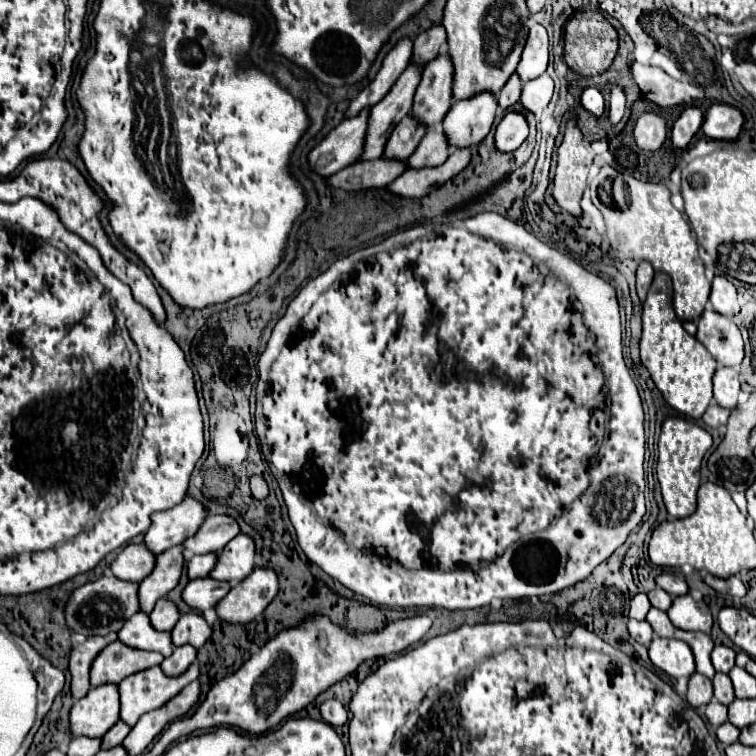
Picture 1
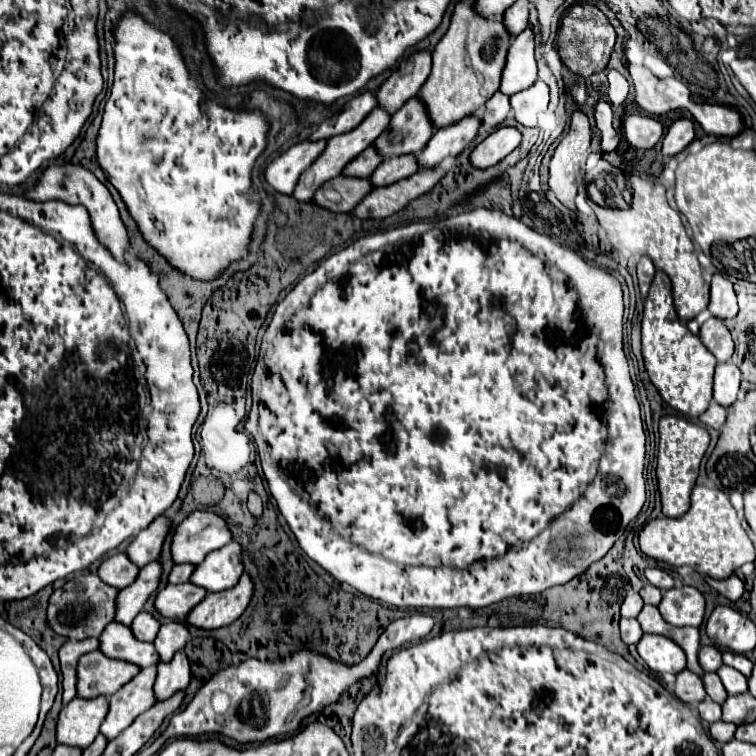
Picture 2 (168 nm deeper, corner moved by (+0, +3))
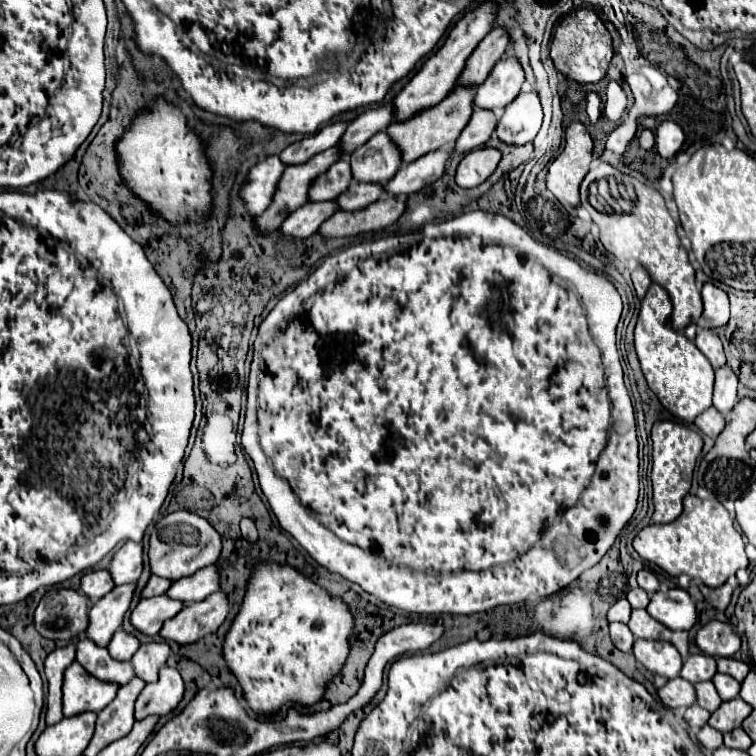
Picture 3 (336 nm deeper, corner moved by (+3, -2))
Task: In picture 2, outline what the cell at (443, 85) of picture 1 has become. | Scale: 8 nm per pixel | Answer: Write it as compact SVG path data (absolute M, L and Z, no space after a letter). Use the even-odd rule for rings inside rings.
M415 96L401 110L397 110L395 116L391 116L389 126L377 142L373 142L373 148L385 160L401 154L419 154L431 136L433 124L423 102Z

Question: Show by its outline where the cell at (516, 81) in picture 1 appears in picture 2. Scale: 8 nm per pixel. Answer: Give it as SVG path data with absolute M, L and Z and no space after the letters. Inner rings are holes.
M495 92L489 102L485 104L485 112L481 114L481 124L487 128L497 128L509 114L511 106L509 106L509 96Z

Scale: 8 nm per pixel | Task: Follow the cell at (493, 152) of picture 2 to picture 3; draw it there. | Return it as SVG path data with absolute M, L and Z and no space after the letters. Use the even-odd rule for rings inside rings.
M478 147L478 149L466 153L458 165L456 183L464 189L480 185L494 173L500 157L502 157L502 153L494 147Z

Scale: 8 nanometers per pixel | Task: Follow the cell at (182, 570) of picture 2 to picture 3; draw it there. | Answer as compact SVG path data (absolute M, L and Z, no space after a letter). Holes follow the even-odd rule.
M152 575L148 585L144 587L142 591L142 597L154 597L154 595L162 595L168 591L168 587L172 585L170 579L164 579L164 577L158 577L158 575Z

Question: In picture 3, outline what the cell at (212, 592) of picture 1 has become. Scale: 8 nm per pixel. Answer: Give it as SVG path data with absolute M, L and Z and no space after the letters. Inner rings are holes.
M166 595L142 599L138 607L132 611L132 625L148 635L158 635L162 629L162 623L170 617L174 617L178 611L182 611L184 603L176 599L166 599Z

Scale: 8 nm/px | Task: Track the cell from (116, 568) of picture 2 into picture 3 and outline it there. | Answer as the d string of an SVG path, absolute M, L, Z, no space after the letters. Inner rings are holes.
M98 569L98 571L90 571L82 577L82 587L80 591L84 595L88 595L92 601L94 599L102 599L104 595L108 595L114 589L114 581L110 571L106 569Z

